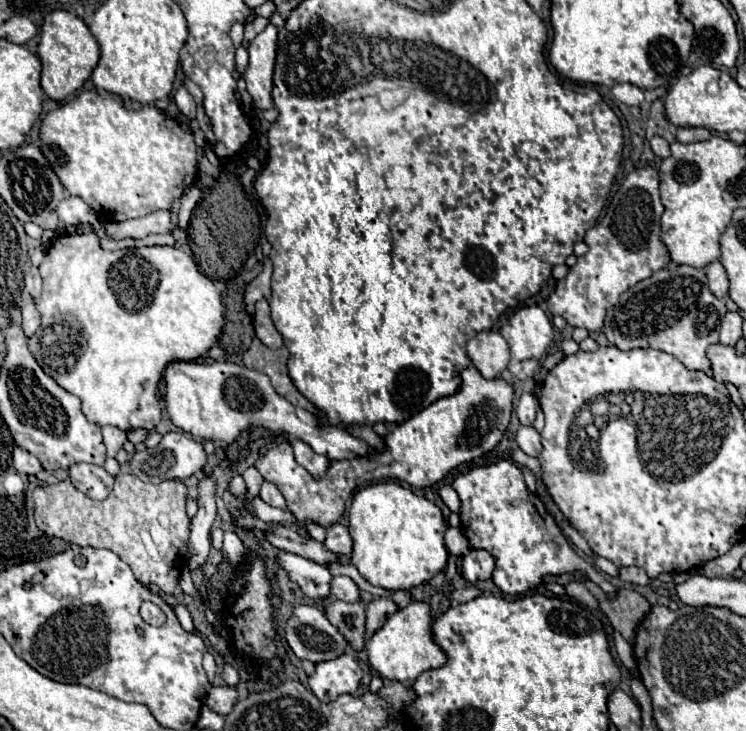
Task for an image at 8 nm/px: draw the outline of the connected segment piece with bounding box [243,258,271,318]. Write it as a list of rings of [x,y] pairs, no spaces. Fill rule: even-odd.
[[[265,258],[263,272],[245,286],[245,294],[243,294],[243,302],[245,302],[245,308],[247,308],[251,318],[255,316],[255,304],[261,298],[267,298],[267,300],[271,298],[271,286],[269,284],[271,284],[271,260]]]

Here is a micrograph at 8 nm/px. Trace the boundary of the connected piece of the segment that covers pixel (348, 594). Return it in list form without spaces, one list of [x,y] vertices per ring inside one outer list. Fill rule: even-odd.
[[[335,576],[333,582],[331,582],[331,594],[333,594],[337,600],[361,602],[359,586],[357,586],[349,576]]]

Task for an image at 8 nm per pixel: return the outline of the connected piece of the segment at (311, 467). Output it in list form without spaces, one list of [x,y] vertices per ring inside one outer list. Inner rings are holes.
[[[293,440],[293,452],[295,452],[295,460],[311,474],[319,480],[319,476],[323,476],[327,472],[327,464],[331,464],[331,460],[327,456],[321,456],[317,452],[313,452],[305,442],[301,440]]]

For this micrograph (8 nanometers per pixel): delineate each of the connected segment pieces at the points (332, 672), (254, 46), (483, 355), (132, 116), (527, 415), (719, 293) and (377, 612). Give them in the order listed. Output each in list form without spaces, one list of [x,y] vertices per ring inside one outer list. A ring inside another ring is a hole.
[[[343,654],[335,660],[319,662],[313,676],[309,676],[311,692],[323,700],[331,702],[341,694],[353,694],[363,678],[363,670],[351,654]]]
[[[269,24],[255,40],[249,42],[249,68],[245,72],[247,92],[259,110],[273,108],[273,68],[277,56],[277,28]]]
[[[479,332],[467,342],[467,356],[485,378],[495,378],[509,364],[509,344],[499,332]]]
[[[83,90],[77,98],[49,112],[41,126],[39,148],[51,162],[65,190],[83,198],[105,220],[121,222],[147,216],[155,210],[169,210],[173,200],[193,186],[197,176],[197,144],[193,132],[185,132],[163,110],[145,106],[141,110],[125,110],[115,96],[99,96]]]
[[[523,394],[517,404],[517,416],[523,426],[531,426],[535,422],[535,414],[539,408],[539,400],[535,394]]]
[[[719,260],[711,262],[707,268],[707,278],[709,278],[709,288],[711,292],[717,296],[717,298],[723,298],[727,296],[729,292],[729,278],[727,278],[727,272],[723,268],[723,264]]]
[[[379,598],[367,604],[367,616],[365,616],[365,630],[367,630],[367,638],[373,636],[389,618],[389,614],[397,612],[397,604],[389,598]]]

